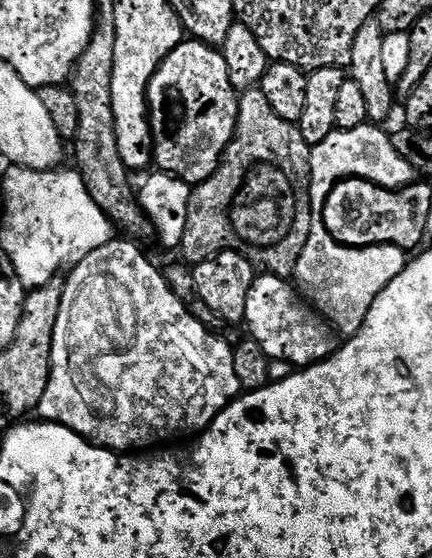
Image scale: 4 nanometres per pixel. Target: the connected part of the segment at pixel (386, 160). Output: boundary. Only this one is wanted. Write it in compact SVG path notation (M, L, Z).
M377 126L334 130L329 137L312 145L309 153L309 200L324 205L337 183L350 178L369 180L381 188L404 188L415 180L415 169L405 161L391 136Z

